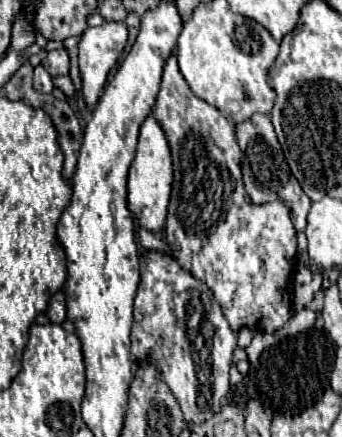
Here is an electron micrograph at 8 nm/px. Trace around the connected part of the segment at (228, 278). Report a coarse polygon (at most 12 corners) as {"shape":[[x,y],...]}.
{"shape":[[175,53],[153,115],[175,169],[165,237],[233,331],[291,317],[297,239],[251,203],[235,123]]}

